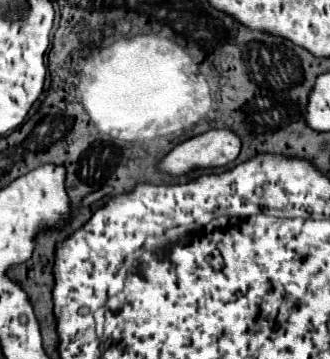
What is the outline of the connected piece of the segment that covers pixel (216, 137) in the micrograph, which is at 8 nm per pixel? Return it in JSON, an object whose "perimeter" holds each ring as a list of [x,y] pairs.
{"perimeter":[[[211,129],[179,143],[159,163],[159,169],[169,175],[183,175],[193,169],[225,167],[237,159],[239,151],[241,141],[231,133],[231,129]]]}

